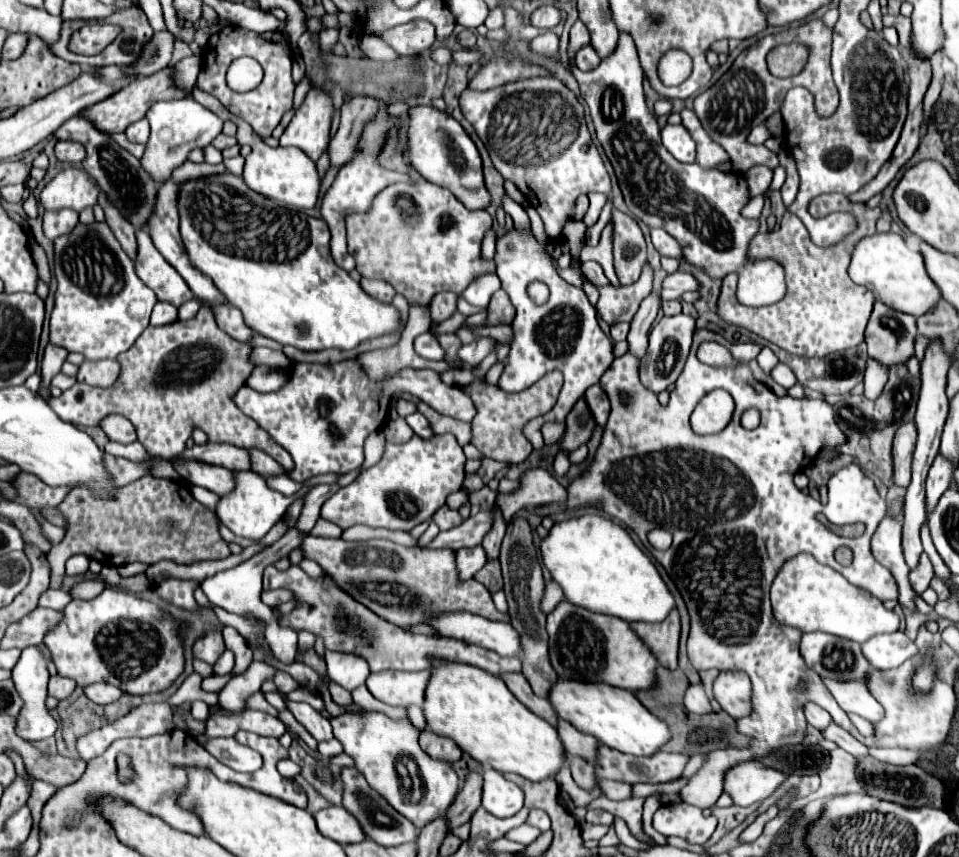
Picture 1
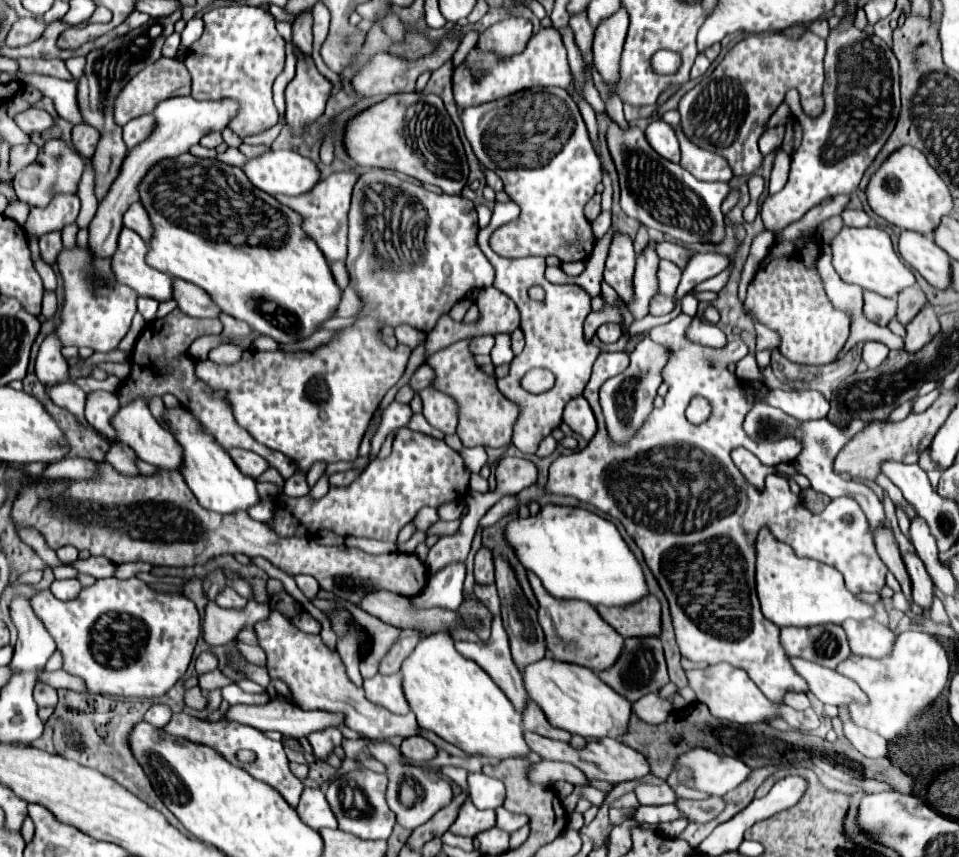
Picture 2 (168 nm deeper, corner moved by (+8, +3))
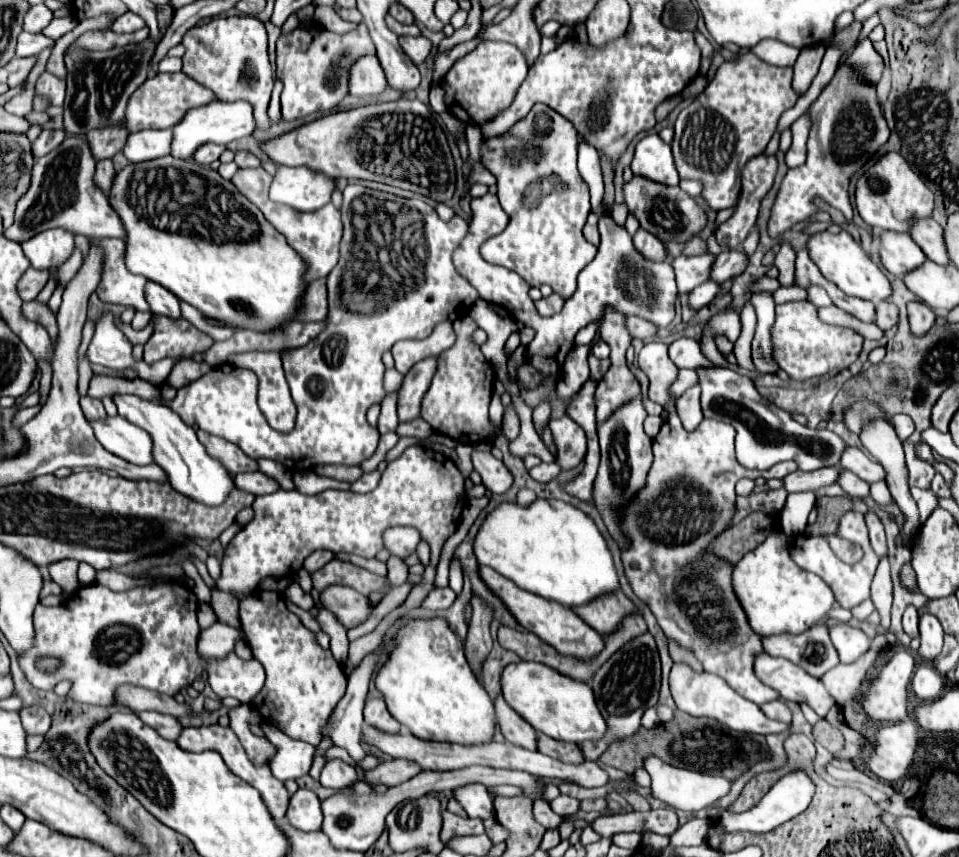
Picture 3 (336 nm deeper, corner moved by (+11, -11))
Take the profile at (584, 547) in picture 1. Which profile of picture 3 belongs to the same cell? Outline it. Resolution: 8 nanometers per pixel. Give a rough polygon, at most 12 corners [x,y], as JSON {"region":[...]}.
{"region":[[561,500],[497,506],[479,564],[569,608],[621,590],[607,542]]}

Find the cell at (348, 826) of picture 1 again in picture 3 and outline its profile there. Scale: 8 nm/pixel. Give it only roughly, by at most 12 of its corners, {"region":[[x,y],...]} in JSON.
{"region":[[299,788],[289,802],[287,822],[305,832],[323,824],[321,800]]}

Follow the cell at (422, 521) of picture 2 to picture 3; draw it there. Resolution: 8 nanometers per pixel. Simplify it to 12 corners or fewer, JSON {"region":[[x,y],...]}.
{"region":[[389,528],[385,548],[405,558],[421,536],[415,528]]}

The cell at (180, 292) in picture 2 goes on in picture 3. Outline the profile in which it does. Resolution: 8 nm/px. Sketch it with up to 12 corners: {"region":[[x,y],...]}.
{"region":[[147,282],[153,314],[181,318],[181,302],[167,288]]}

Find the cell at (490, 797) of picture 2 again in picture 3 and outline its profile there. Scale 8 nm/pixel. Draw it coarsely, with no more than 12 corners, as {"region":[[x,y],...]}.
{"region":[[483,784],[457,788],[453,794],[469,818],[495,816]]}

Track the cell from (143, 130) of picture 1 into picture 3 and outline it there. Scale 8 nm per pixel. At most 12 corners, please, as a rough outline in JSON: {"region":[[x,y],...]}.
{"region":[[171,130],[129,134],[123,154],[129,162],[169,154]]}

